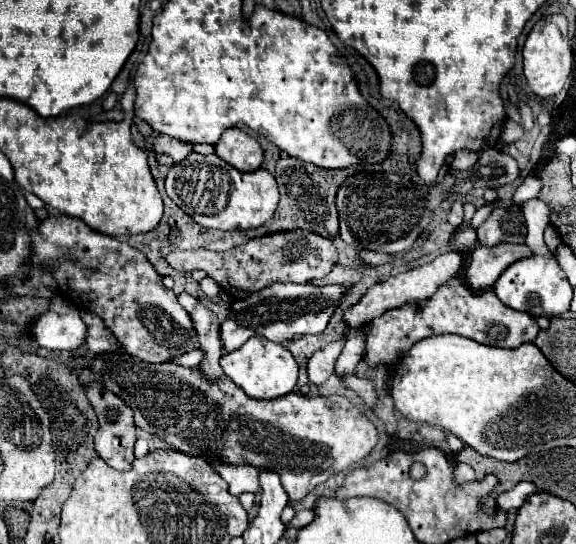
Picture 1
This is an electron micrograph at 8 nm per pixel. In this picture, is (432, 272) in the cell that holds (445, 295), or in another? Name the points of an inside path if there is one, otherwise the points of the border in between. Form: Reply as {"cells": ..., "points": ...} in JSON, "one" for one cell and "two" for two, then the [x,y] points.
{"cells":"two","points":[[390,309],[396,309],[398,306],[406,305],[411,301],[430,299],[433,293],[451,277],[460,275]]}

